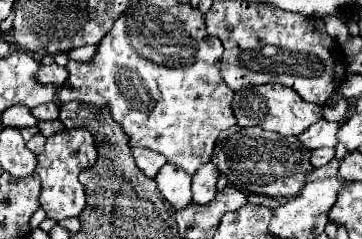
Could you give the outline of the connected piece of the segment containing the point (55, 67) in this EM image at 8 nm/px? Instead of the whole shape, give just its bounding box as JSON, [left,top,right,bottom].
[37,64,67,86]

